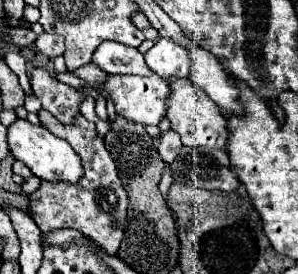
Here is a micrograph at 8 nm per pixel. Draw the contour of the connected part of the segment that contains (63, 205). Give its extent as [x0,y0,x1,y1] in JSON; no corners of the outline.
[28,109,128,255]

